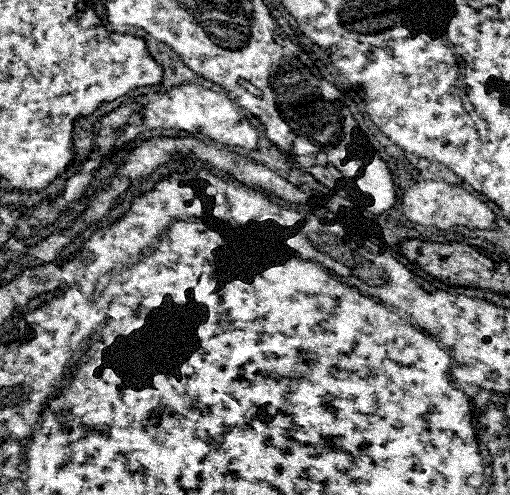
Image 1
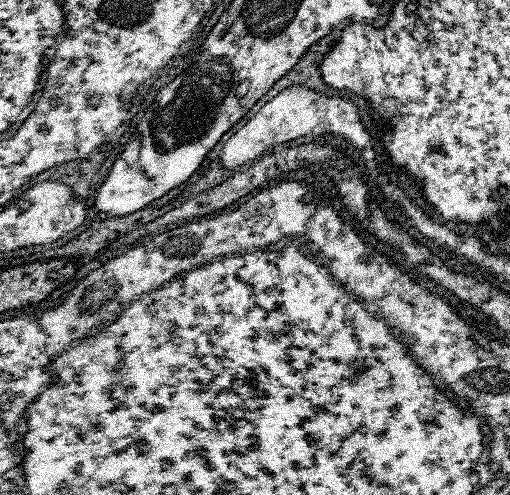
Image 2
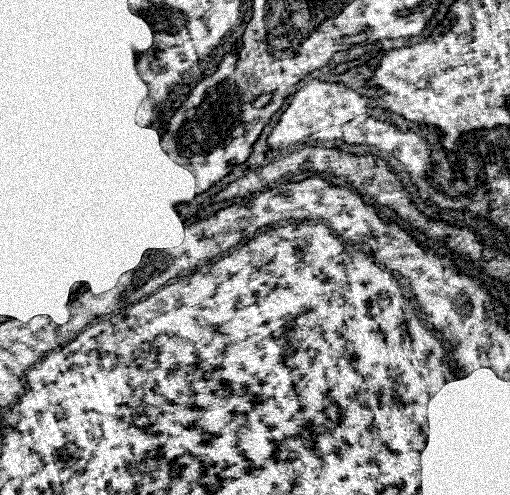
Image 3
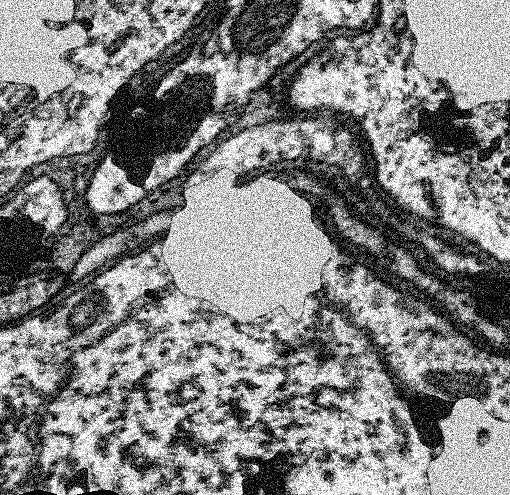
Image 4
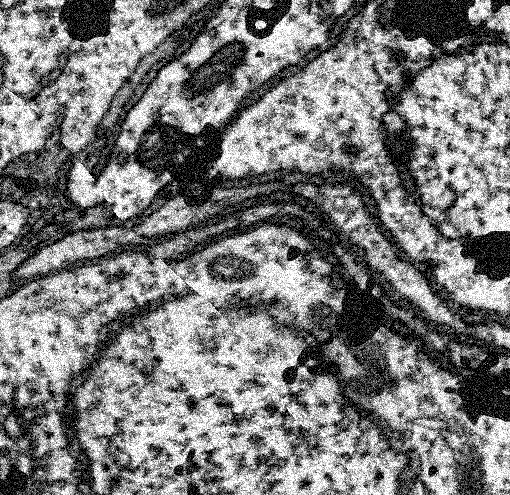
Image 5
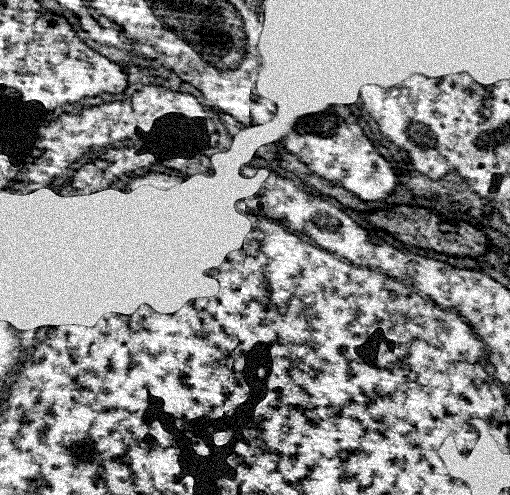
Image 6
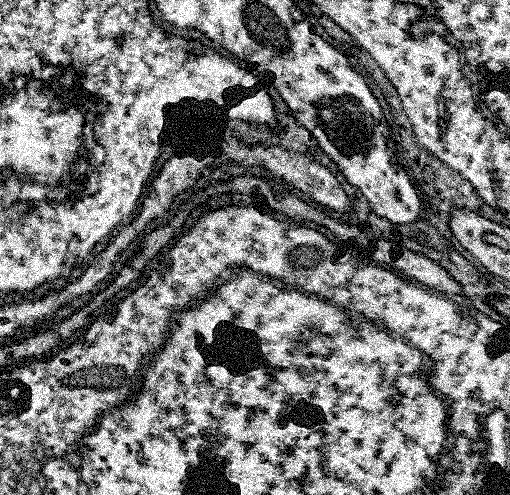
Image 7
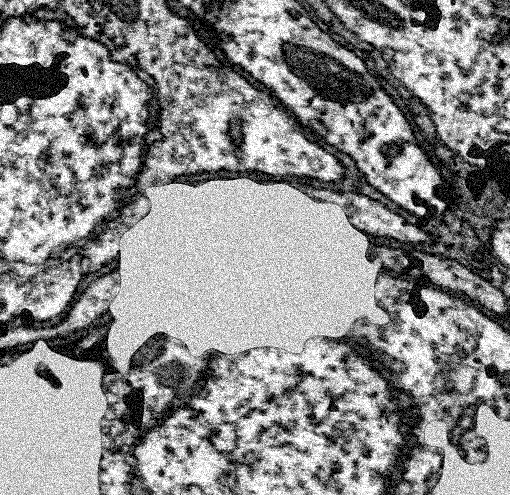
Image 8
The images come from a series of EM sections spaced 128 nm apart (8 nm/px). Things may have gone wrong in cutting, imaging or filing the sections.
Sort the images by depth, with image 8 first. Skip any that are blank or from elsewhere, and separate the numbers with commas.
8, 5, 7, 4, 2, 1, 3, 6

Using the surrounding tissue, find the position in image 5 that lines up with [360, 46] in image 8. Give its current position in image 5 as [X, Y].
[150, 56]

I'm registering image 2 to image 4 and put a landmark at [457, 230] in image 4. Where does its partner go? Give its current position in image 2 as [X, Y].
[450, 234]

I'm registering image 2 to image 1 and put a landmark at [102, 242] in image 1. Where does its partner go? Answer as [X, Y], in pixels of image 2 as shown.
[394, 250]

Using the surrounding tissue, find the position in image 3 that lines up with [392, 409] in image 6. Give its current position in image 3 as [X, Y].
[104, 427]

